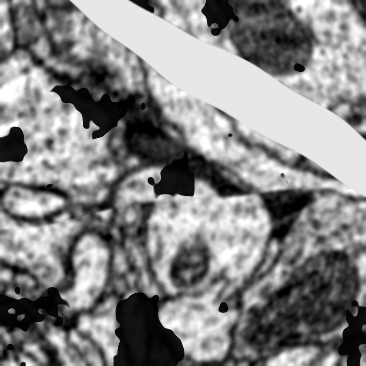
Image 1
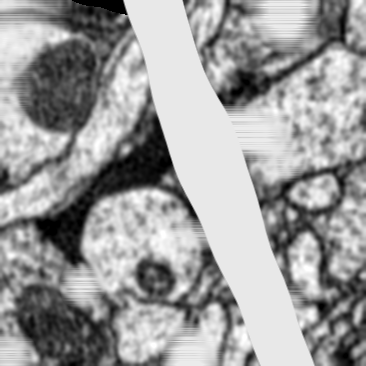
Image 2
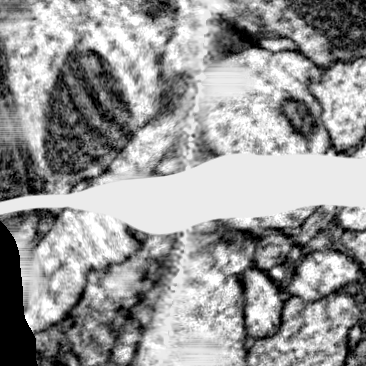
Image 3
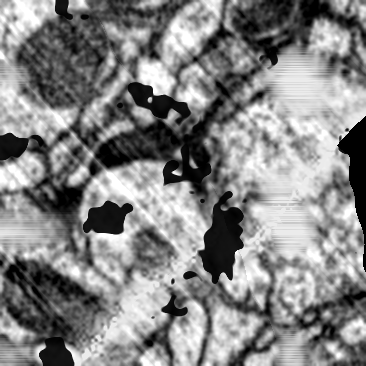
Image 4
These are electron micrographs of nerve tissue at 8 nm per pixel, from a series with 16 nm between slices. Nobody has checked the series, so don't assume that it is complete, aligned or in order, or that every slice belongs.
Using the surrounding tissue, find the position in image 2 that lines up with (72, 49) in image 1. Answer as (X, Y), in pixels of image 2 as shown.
(273, 50)

